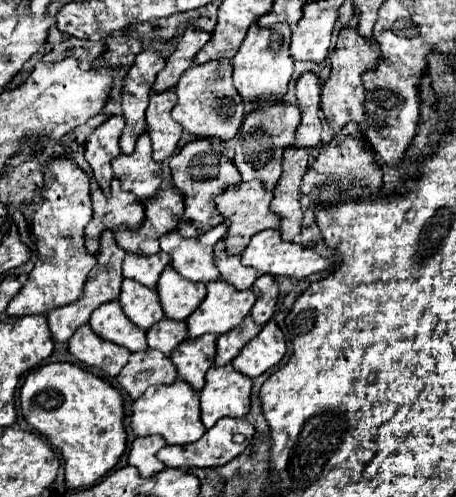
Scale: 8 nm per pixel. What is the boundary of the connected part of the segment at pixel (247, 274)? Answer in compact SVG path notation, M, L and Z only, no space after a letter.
M218 242L214 248L214 264L220 272L220 278L226 280L228 284L232 284L236 290L248 290L254 280L260 276L258 270L250 268L250 266L242 266L240 264L240 256L228 256L224 252L224 244Z

